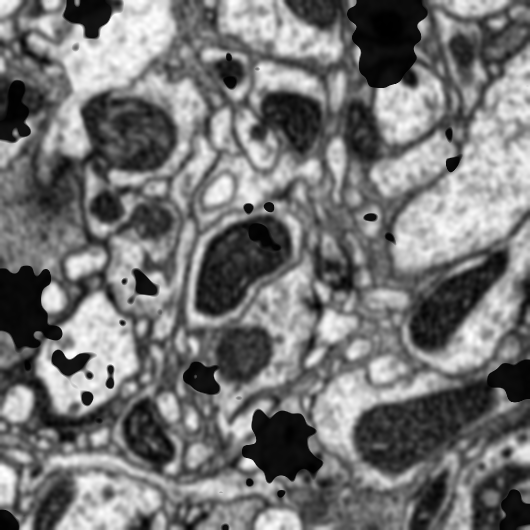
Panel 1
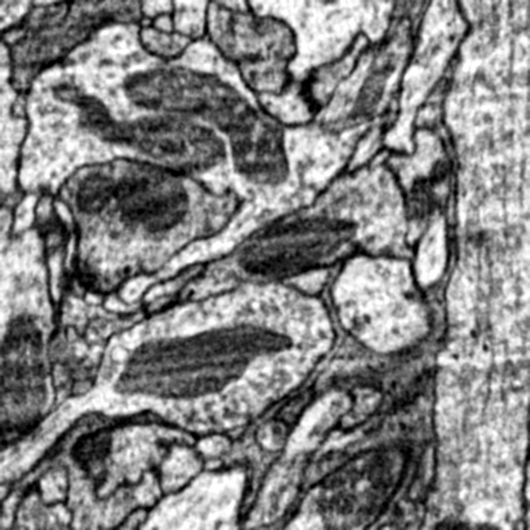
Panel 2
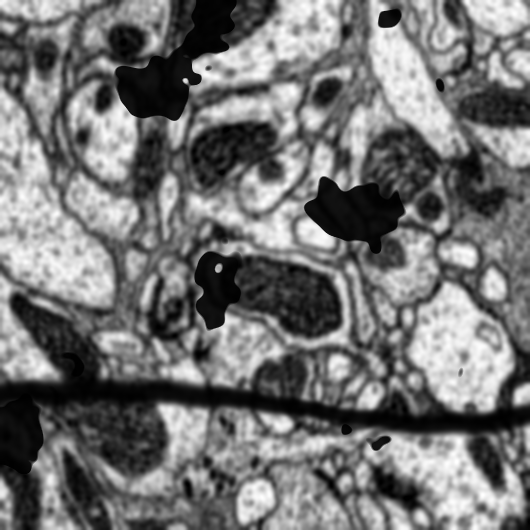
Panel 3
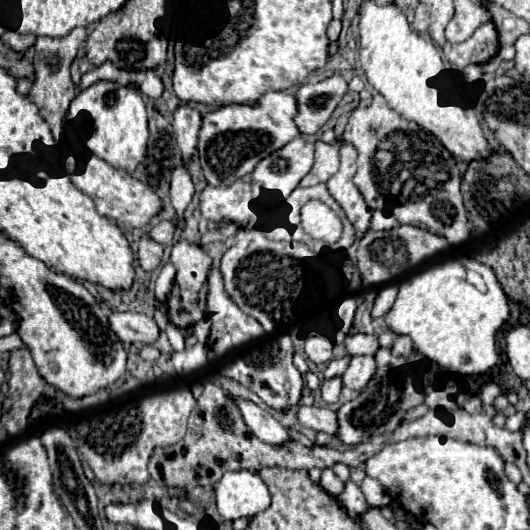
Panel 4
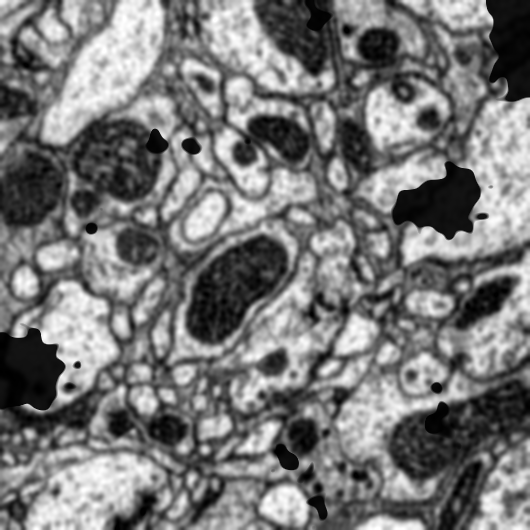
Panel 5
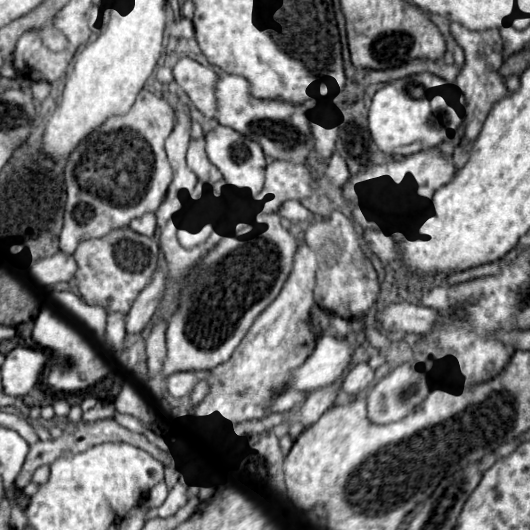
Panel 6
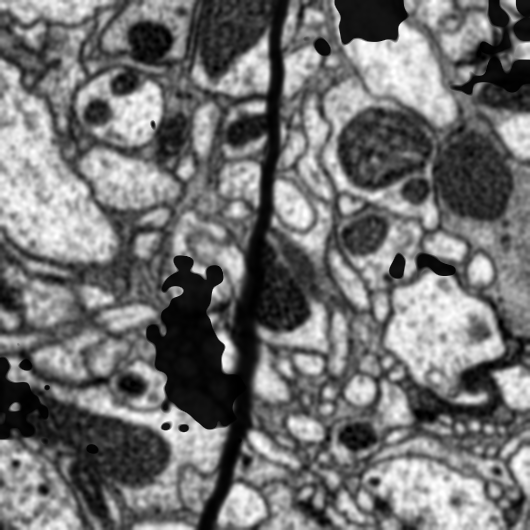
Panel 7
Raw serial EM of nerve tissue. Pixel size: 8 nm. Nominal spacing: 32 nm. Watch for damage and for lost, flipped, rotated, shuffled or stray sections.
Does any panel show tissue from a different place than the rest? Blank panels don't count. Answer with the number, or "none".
2

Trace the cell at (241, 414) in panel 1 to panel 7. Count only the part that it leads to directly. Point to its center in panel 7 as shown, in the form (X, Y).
(259, 441)

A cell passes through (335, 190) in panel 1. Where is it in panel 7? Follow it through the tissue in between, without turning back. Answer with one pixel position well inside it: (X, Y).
(186, 167)

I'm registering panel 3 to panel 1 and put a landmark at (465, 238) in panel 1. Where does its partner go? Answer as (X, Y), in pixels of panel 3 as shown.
(53, 280)

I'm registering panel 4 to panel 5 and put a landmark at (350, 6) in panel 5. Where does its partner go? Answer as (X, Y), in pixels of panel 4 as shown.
(155, 10)

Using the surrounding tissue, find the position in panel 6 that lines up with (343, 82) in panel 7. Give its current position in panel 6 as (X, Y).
(153, 97)

